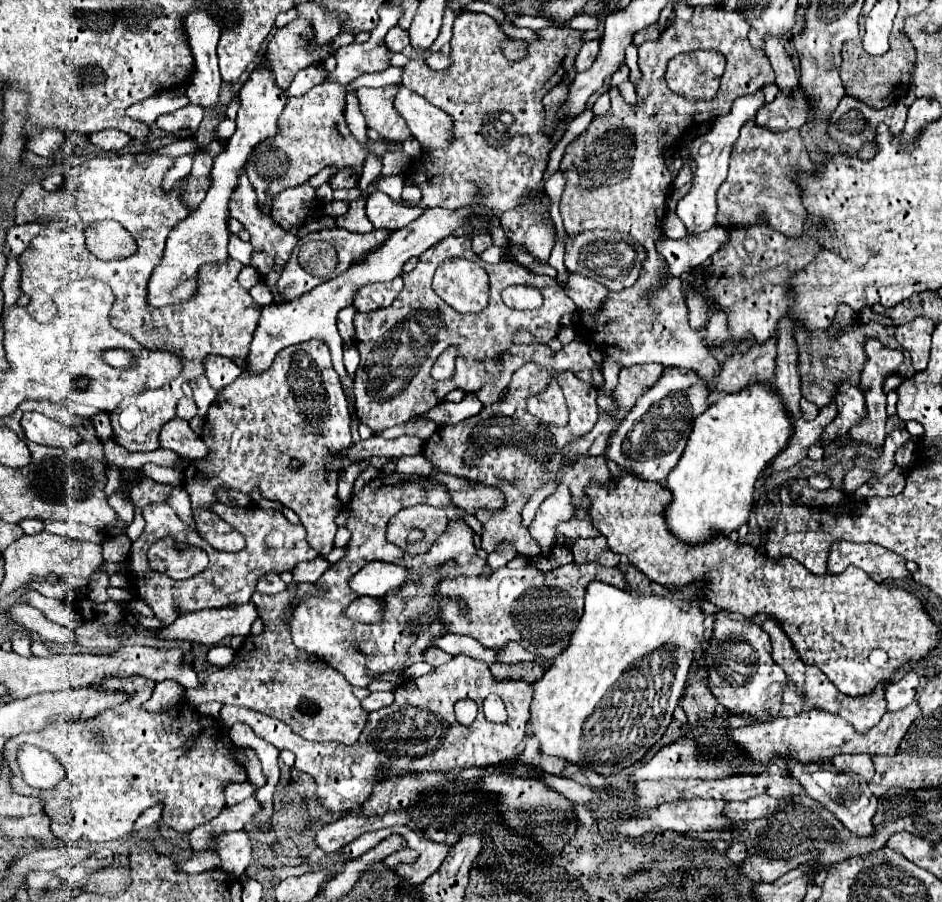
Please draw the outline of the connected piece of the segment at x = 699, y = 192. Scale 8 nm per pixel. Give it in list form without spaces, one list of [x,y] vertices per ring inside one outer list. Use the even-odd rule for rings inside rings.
[[[762,89],[756,91],[756,93],[750,93],[750,95],[738,97],[734,101],[734,105],[732,105],[732,111],[728,115],[714,119],[714,125],[712,125],[712,129],[708,133],[698,135],[688,147],[682,147],[682,157],[686,159],[688,155],[692,155],[696,159],[696,163],[698,163],[692,189],[690,189],[688,195],[684,195],[678,201],[676,211],[674,211],[684,221],[688,233],[702,233],[702,231],[710,229],[712,225],[716,225],[716,191],[718,191],[718,187],[726,179],[728,159],[730,159],[732,147],[734,147],[734,143],[738,139],[738,133],[740,133],[742,125],[748,123],[750,119],[754,119],[756,113],[758,113],[758,109],[762,105],[764,105],[764,93],[762,93]]]

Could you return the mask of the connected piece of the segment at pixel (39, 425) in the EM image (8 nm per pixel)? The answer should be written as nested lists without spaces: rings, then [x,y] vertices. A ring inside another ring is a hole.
[[[26,412],[20,423],[26,433],[26,437],[40,445],[52,445],[52,447],[76,447],[82,441],[76,429],[66,427],[50,417],[38,412]]]

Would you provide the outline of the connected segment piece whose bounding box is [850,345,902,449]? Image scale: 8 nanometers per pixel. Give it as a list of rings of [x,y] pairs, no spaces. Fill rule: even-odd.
[[[882,345],[882,363],[866,363],[860,389],[866,399],[866,415],[850,429],[850,437],[856,443],[882,449],[886,439],[886,393],[884,381],[902,363],[902,351]]]

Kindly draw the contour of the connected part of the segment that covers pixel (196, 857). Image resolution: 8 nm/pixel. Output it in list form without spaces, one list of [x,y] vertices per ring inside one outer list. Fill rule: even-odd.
[[[194,853],[192,859],[182,863],[182,869],[190,873],[198,873],[204,869],[214,869],[214,867],[220,867],[220,857],[216,853]]]

